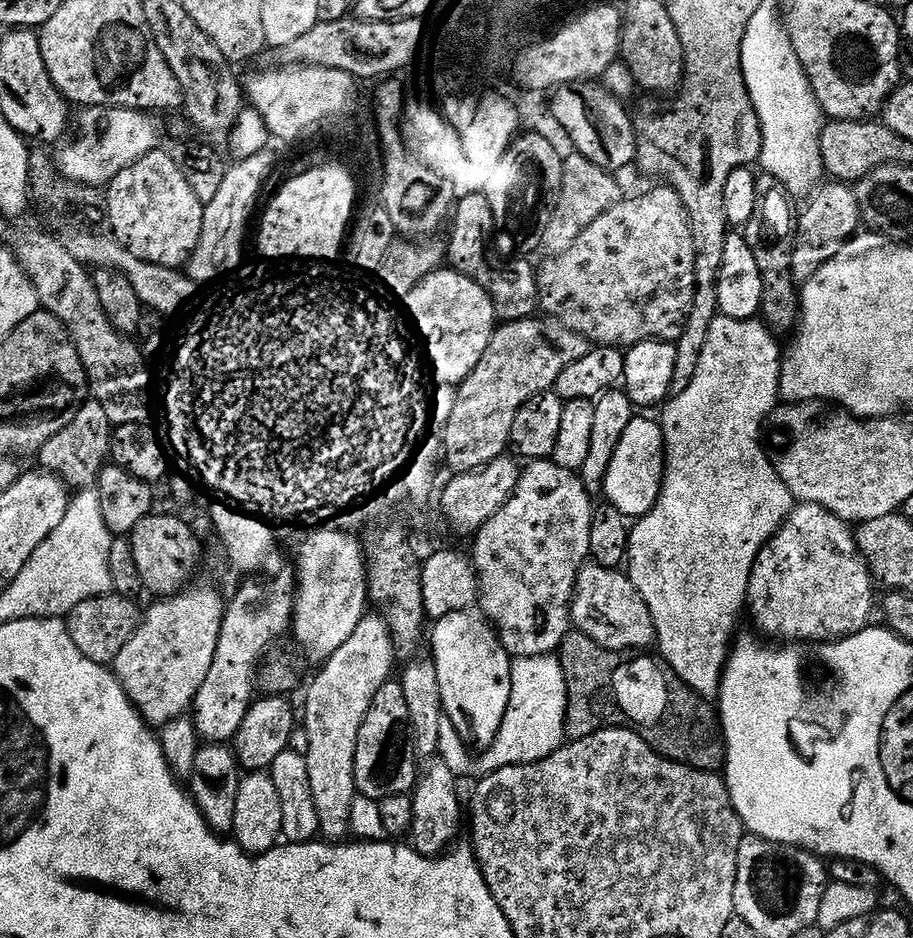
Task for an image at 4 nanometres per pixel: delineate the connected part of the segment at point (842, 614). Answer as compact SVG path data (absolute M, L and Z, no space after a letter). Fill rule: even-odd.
M800 502L788 513L775 534L760 547L748 579L746 608L752 611L757 630L768 636L777 636L780 642L827 642L860 631L874 605L872 584L874 578L857 549L853 529L830 510Z

